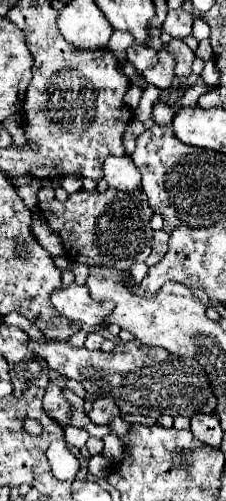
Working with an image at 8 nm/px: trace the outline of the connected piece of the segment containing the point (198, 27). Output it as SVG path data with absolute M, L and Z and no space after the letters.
M194 19L191 33L198 41L208 39L210 37L210 27L202 19Z

